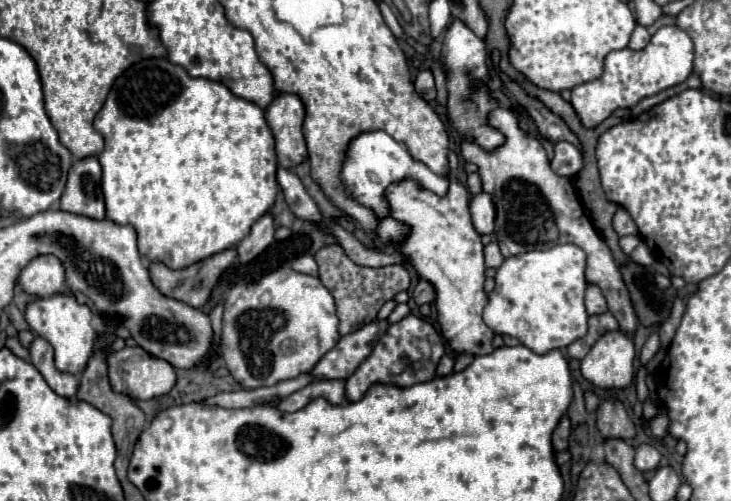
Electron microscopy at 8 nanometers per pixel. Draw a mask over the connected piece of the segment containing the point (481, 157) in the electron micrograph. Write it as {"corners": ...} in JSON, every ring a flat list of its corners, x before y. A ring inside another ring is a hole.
{"corners":[[495,108,487,114,487,122,491,128,499,128,503,132,505,142,495,148,495,152,487,152,479,148,475,140,461,140,461,156,467,162,479,166,479,174,483,180,483,190,493,196,497,220,495,220,495,236,501,246,503,256,519,256,531,250,545,250,555,244,575,244,583,248,587,254,585,278,589,284,601,288,609,312,617,318,623,332,633,336,637,328,637,316,631,308,627,288,621,280,621,274,613,262,611,250,595,232,589,216,585,214,575,186,569,178,551,172,551,164,545,148,535,138,529,138,517,124,517,116,509,108]]}

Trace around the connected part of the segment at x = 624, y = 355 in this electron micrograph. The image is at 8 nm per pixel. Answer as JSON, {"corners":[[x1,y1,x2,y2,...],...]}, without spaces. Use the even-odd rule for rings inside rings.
{"corners":[[607,332,581,360,581,374,597,388,627,388,633,382,633,342,623,332]]}

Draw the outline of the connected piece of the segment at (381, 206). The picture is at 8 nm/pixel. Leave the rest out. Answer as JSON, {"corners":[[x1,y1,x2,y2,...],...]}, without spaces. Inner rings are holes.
{"corners":[[383,130,359,134,351,142,351,146,347,150,343,170,341,170,341,178,343,178,349,194,353,194,361,204,371,206,381,216,381,224,379,224,379,230,377,230,377,244,383,244,383,246,391,246,407,234,407,228,403,224,399,224,397,220,389,218,389,212,387,212,387,202,385,202,383,192,391,182,397,182,397,180,403,180,403,178,413,178,413,180,419,180,423,188,427,188,427,190,431,190,439,196,443,196,449,188,449,182,445,178,435,176,425,164,413,160,409,156,409,152,405,150,405,146,399,144,397,140,393,140]]}

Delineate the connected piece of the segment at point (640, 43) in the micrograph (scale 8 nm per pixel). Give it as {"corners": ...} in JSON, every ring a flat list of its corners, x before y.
{"corners":[[637,24,637,26,635,26,635,30,633,30,633,34,631,34,629,46,631,46,633,50,641,50,641,48,645,48,645,46,647,46,649,38,651,38,651,36,649,36,647,28,645,28,645,26,641,26,641,24]]}

